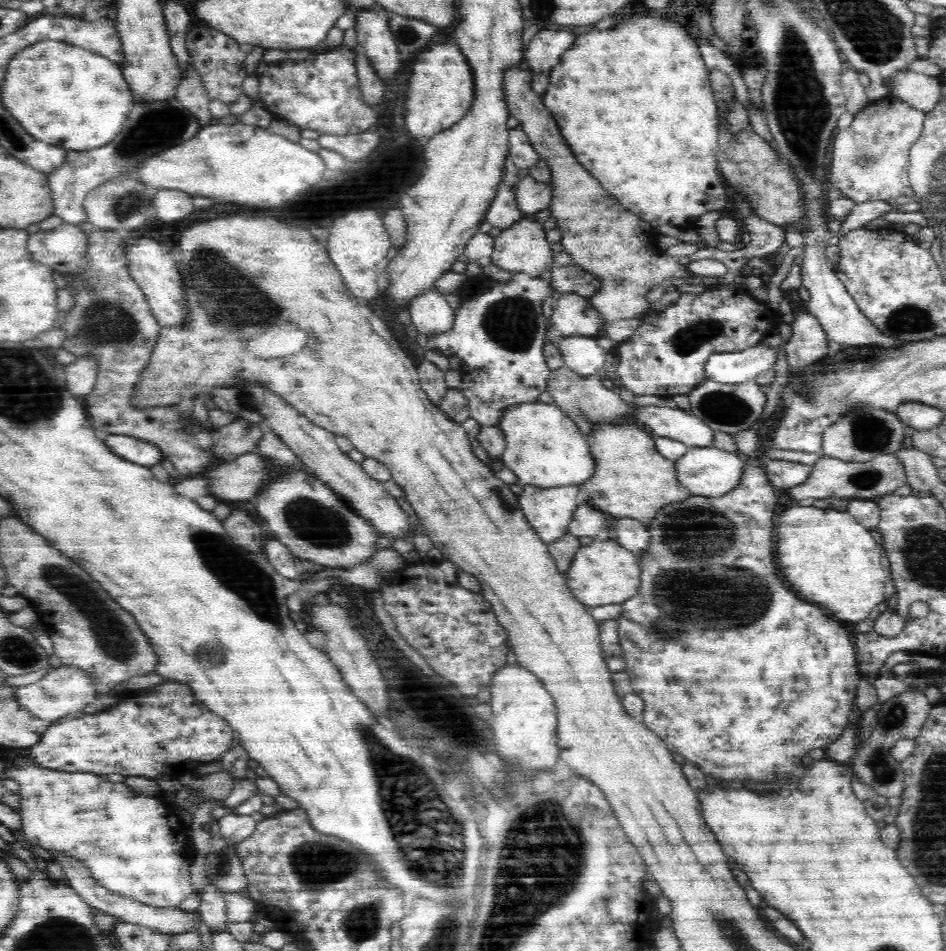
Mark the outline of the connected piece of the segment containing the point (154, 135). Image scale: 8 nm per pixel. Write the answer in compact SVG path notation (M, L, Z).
M177 98L156 103L136 102L128 121L112 142L90 150L67 150L66 162L48 174L55 207L54 215L60 216L68 224L86 222L84 200L91 190L130 172L148 157L184 144L194 138L201 128L197 118Z

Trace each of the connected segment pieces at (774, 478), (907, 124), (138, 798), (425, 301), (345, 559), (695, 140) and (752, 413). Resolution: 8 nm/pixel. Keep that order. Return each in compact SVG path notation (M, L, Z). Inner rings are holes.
M768 459L766 462L766 473L776 488L792 488L808 480L812 474L813 466L789 462L777 459Z
M886 96L877 104L868 104L856 114L850 130L835 134L832 147L830 182L856 204L860 202L890 202L910 194L906 166L912 146L923 132L926 112L906 101Z
M27 754L13 756L14 763L18 763L18 766L5 770L4 776L7 782L14 781L19 784L23 836L30 844L46 848L49 852L71 856L89 871L98 886L148 906L179 907L195 892L189 862L182 856L189 842L188 837L172 836L172 828L178 828L180 824L176 824L178 818L162 799L145 796L125 783L108 780L104 775L92 772L62 772L35 766L27 762L26 757Z
M432 285L413 298L409 312L413 332L429 336L449 329L455 311L448 305L438 286Z
M270 462L270 476L265 478L261 487L257 490L253 500L256 502L255 514L257 518L265 520L269 524L269 530L272 530L278 537L278 541L282 542L295 557L300 560L312 560L318 562L318 565L332 566L332 569L348 569L358 564L364 564L366 560L370 560L376 552L376 528L366 517L356 513L354 507L348 506L342 502L342 496L338 491L334 491L334 487L318 478L312 478L300 470L292 470L285 472L282 468L282 476L278 476L274 482L269 482L269 478L273 475Z
M646 16L628 20L626 24L620 24L618 28L612 30L604 30L604 32L584 33L576 40L576 44L564 52L561 60L555 68L552 68L549 76L549 88L542 96L544 105L551 112L560 128L560 133L564 134L564 141L571 147L571 151L577 157L580 164L591 172L603 185L612 197L630 213L643 217L648 224L654 228L658 226L675 226L680 230L690 230L695 228L698 216L708 214L710 212L721 213L726 207L728 196L724 181L718 168L718 159L716 159L716 150L719 145L719 125L720 117L718 117L718 107L714 97L714 91L710 83L710 74L706 64L700 54L700 48L697 40L690 38L690 34L676 22L668 22L668 20L650 20ZM620 64L626 64L626 72L618 72L616 68ZM610 78L618 78L616 82L622 86L632 86L632 82L636 82L636 90L604 90L604 82L610 82Z
M705 379L687 394L690 402L688 411L703 420L704 424L714 431L736 434L748 430L760 418L766 402L766 395L762 388L763 386L754 380L730 384Z

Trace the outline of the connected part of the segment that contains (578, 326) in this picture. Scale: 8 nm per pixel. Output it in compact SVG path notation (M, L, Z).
M575 291L554 298L553 314L547 330L558 330L560 336L599 336L604 331L602 312L595 308L590 297Z

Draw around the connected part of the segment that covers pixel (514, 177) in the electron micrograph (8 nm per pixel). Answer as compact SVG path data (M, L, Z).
M507 165L502 172L502 180L500 180L500 186L496 190L496 197L486 213L487 221L504 230L512 224L516 224L522 216L522 212L518 209L518 203L516 203L516 194L514 189L521 181L518 178L518 169Z

